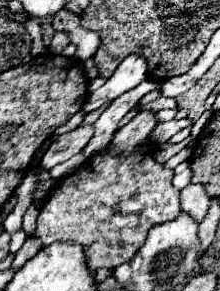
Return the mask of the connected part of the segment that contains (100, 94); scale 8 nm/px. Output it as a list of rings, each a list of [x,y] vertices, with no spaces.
[[[129,55],[125,57],[119,67],[115,69],[115,73],[105,81],[103,87],[99,87],[97,91],[89,93],[83,111],[89,113],[113,99],[117,99],[119,95],[135,89],[143,79],[147,77],[147,63],[141,55]]]

